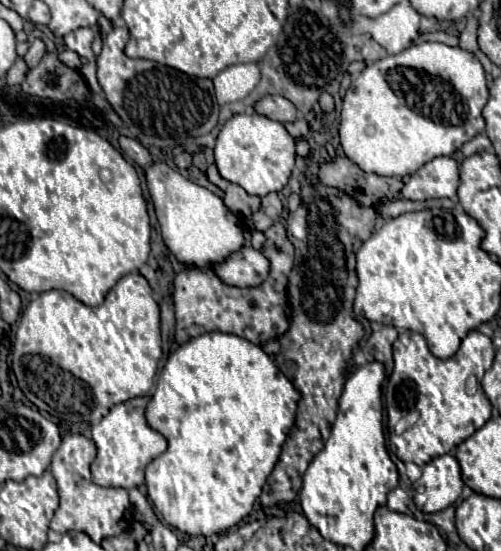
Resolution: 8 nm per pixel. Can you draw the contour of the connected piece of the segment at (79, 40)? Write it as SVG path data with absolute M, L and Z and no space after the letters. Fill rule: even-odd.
M86 27L86 29L76 29L76 31L68 33L68 35L64 37L64 43L66 43L66 49L76 51L80 57L84 57L84 59L88 59L88 61L94 61L96 57L94 57L94 53L92 53L92 49L90 49L92 39L94 39L94 29L88 29L88 27Z

